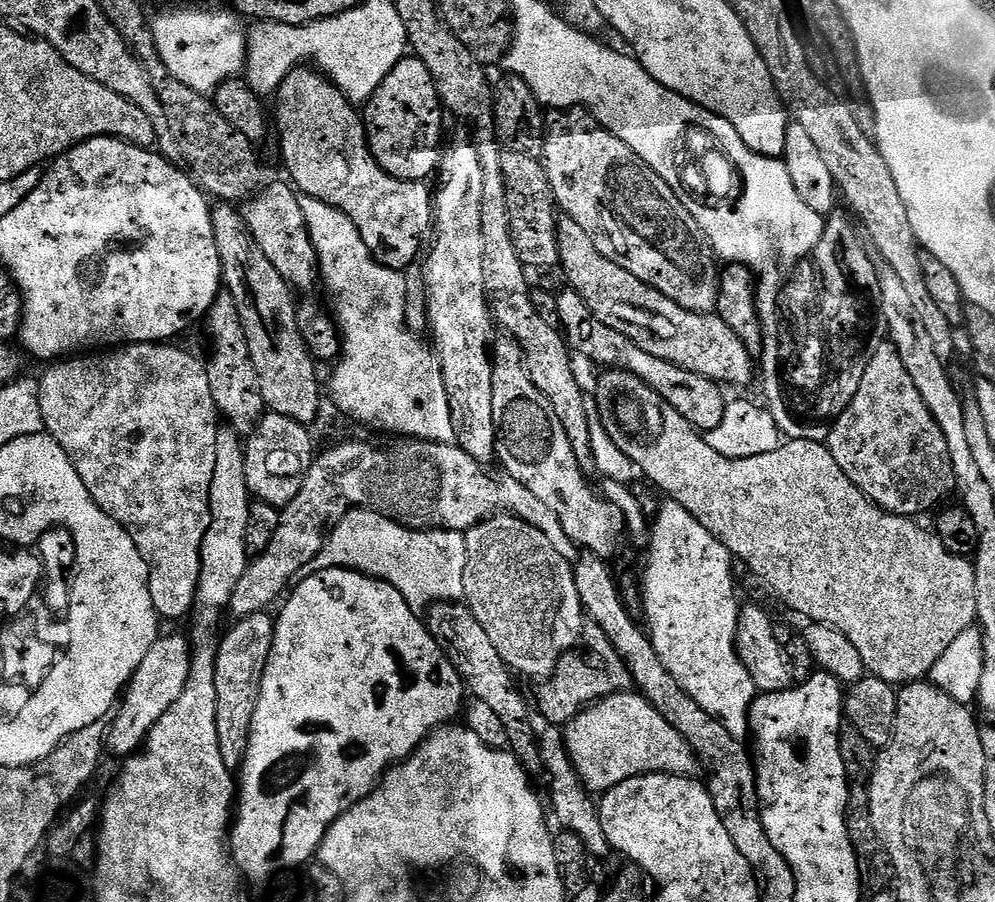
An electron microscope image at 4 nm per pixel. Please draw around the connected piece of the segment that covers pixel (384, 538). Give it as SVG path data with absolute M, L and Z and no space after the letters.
M367 510L345 512L334 532L352 543L344 552L343 567L385 580L399 590L413 609L424 610L433 604L456 602L464 595L466 542L462 532L406 528Z

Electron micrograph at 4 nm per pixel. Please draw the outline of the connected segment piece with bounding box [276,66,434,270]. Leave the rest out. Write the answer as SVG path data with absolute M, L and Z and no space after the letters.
M299 66L291 69L283 78L285 78L285 80L281 82L280 89L276 92L276 132L280 135L280 156L284 159L285 170L288 171L289 177L287 176L287 179L291 181L303 195L313 196L314 199L321 200L322 203L338 208L343 211L344 214L348 215L349 218L353 220L354 226L358 228L358 232L362 236L362 242L367 246L369 254L383 268L408 270L408 267L415 262L416 255L420 252L420 239L422 239L424 235L426 235L426 237L429 235L430 229L434 224L434 196L431 191L428 193L427 187L429 185L415 180L399 180L398 178L394 178L385 168L381 168L380 165L377 164L376 159L372 157L371 148L368 147L368 133L361 113L360 116L356 113L359 111L353 106L352 102L347 100L347 98L336 89L335 84L333 84L327 76L321 74L319 71L313 70L311 67Z

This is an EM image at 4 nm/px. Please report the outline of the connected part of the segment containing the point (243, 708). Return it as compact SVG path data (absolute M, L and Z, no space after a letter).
M267 611L255 612L249 616L237 619L235 621L236 625L229 630L228 633L223 633L222 639L219 641L220 649L216 655L216 721L218 722L218 742L222 746L222 762L226 762L226 766L230 769L236 770L243 765L248 753L248 738L254 732L251 728L252 720L256 719L256 707L258 706L258 698L260 697L260 683L264 678L264 667L268 664L268 655L272 649L272 635L277 625L274 623L273 617L272 620L268 617L269 613Z

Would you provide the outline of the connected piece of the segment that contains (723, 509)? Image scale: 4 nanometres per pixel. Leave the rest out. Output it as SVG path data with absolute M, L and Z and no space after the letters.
M707 439L698 444L698 486L692 486L686 476L692 470L682 466L684 484L666 484L666 496L669 501L675 502L679 507L685 508L694 519L706 526L712 536L718 537L732 553L737 561L748 564L748 568L760 580L768 583L768 588L788 608L793 608L800 616L805 616L812 624L829 624L834 630L846 634L850 642L854 642L854 650L862 658L865 669L871 675L893 686L903 686L913 682L920 682L931 673L932 667L946 654L950 642L958 638L966 629L977 623L976 618L976 587L974 578L976 569L973 561L967 556L950 554L940 545L931 531L923 532L916 525L915 519L907 516L895 516L893 512L884 512L877 508L864 493L858 491L846 478L846 474L834 462L831 452L823 443L818 441L789 439L769 453L759 454L758 457L742 458L734 462L728 457L719 456L708 444Z

